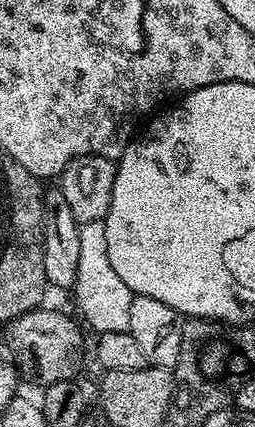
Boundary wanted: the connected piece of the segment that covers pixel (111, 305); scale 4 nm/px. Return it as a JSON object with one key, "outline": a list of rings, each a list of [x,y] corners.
{"outline":[[[103,220],[80,225],[78,234],[78,278],[74,285],[76,304],[84,318],[83,323],[93,328],[93,333],[126,332],[130,326],[130,302],[134,293],[114,270],[110,254],[106,254],[106,226]]]}

